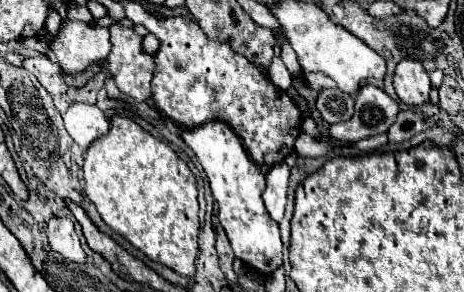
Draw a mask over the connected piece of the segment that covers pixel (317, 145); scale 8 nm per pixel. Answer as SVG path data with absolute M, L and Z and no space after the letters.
M301 132L299 134L299 138L297 138L297 142L295 142L295 152L301 156L301 158L317 158L317 156L325 156L325 154L329 154L331 152L331 146L325 142L325 138L323 140L315 140L315 138L311 138L309 134L305 134L305 132Z

